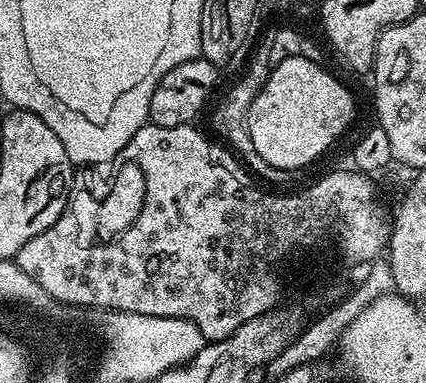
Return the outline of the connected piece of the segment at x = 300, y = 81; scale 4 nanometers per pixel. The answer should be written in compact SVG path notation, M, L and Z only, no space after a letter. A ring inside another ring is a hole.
M290 56L277 64L270 73L266 85L254 97L254 105L250 105L248 114L248 132L250 141L254 141L254 149L258 149L258 157L270 166L277 167L289 173L295 172L295 167L304 167L312 163L344 130L356 111L356 103L352 95L331 75L322 70L321 64L308 61L302 56Z

